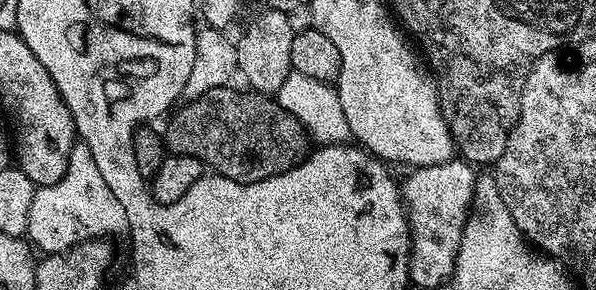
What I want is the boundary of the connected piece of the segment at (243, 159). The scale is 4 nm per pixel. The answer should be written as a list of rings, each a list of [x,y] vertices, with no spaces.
[[[233,84],[214,87],[199,98],[187,100],[183,104],[183,109],[175,108],[169,118],[171,121],[166,125],[166,133],[164,129],[167,150],[171,154],[194,156],[209,168],[211,165],[214,168],[211,170],[215,174],[232,179],[241,185],[280,175],[284,171],[296,168],[305,157],[310,156],[312,138],[307,135],[306,128],[292,115],[288,115],[288,111],[284,111],[284,107],[280,107],[273,96],[253,91],[241,93],[234,88]]]

